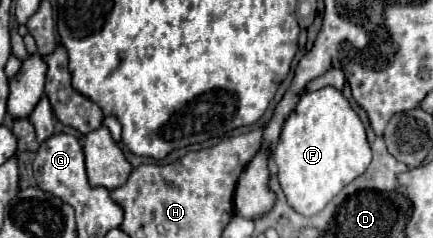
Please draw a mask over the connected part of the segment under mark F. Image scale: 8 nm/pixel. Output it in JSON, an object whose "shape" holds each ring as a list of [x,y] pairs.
{"shape":[[[325,86],[303,94],[283,124],[279,144],[273,150],[279,168],[279,182],[289,206],[313,216],[321,212],[351,180],[361,176],[371,162],[371,148],[365,126],[341,90]]]}

